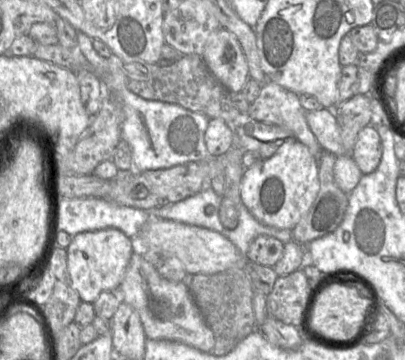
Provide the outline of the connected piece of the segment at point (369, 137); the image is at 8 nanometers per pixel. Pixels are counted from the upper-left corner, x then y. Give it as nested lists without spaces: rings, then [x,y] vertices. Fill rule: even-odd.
[[[369,124],[360,130],[350,151],[350,156],[364,175],[375,171],[382,157],[381,138],[374,126]]]

